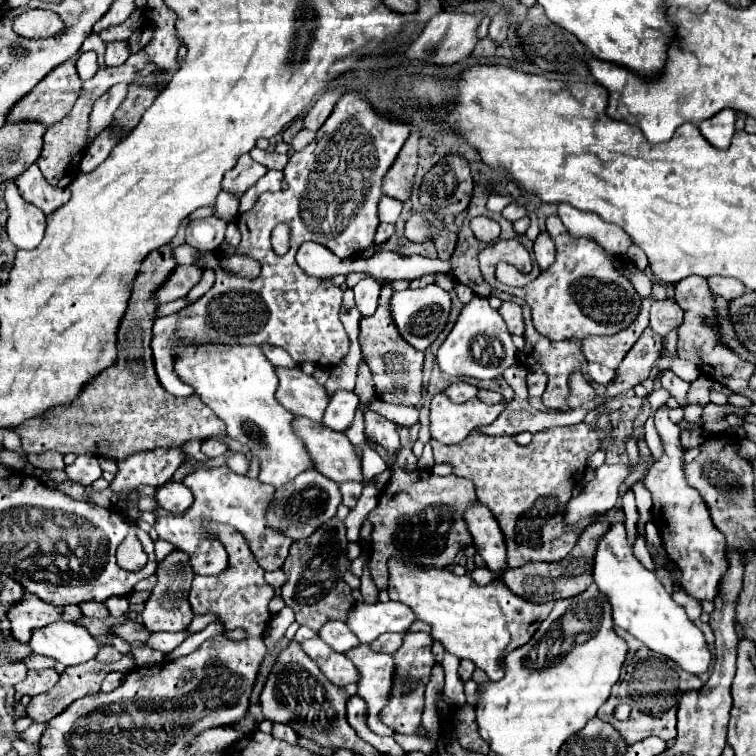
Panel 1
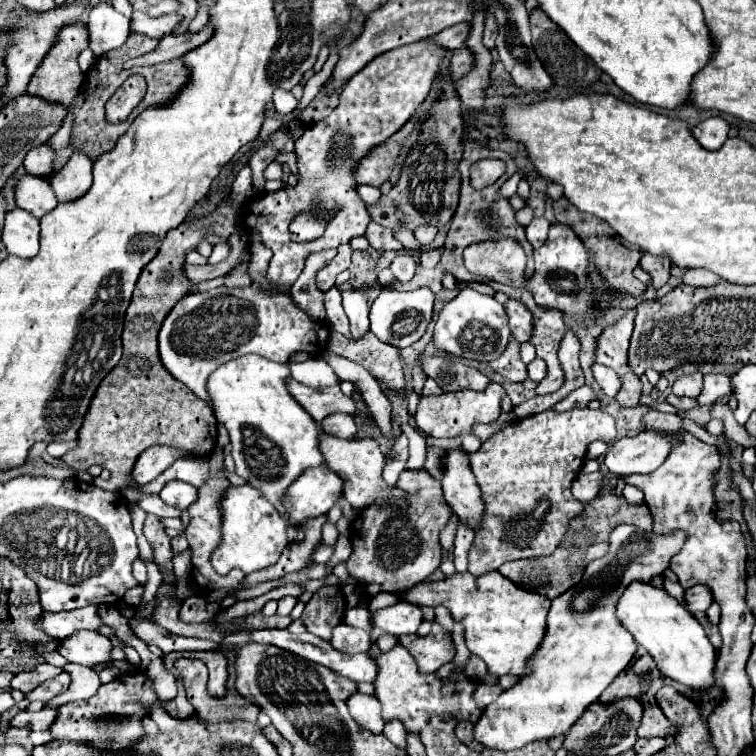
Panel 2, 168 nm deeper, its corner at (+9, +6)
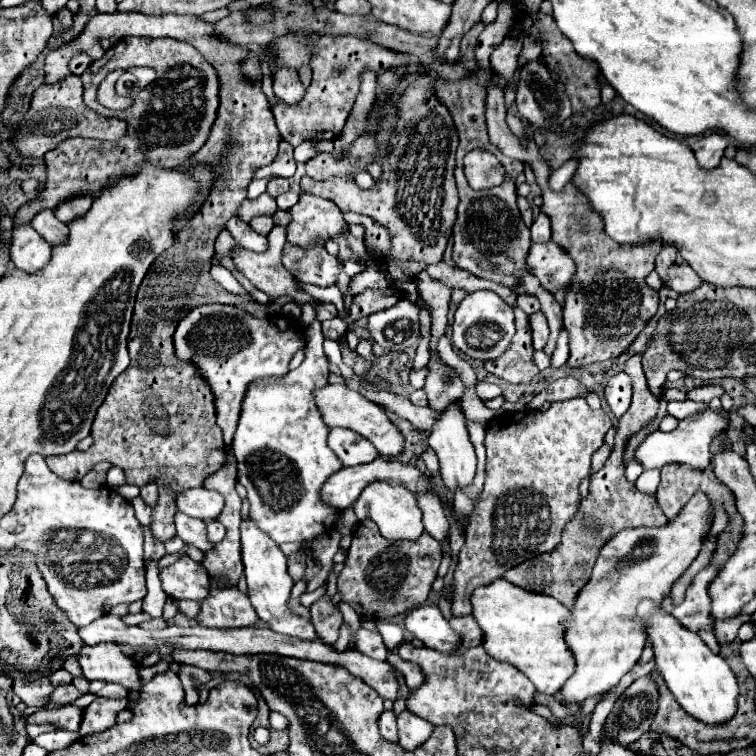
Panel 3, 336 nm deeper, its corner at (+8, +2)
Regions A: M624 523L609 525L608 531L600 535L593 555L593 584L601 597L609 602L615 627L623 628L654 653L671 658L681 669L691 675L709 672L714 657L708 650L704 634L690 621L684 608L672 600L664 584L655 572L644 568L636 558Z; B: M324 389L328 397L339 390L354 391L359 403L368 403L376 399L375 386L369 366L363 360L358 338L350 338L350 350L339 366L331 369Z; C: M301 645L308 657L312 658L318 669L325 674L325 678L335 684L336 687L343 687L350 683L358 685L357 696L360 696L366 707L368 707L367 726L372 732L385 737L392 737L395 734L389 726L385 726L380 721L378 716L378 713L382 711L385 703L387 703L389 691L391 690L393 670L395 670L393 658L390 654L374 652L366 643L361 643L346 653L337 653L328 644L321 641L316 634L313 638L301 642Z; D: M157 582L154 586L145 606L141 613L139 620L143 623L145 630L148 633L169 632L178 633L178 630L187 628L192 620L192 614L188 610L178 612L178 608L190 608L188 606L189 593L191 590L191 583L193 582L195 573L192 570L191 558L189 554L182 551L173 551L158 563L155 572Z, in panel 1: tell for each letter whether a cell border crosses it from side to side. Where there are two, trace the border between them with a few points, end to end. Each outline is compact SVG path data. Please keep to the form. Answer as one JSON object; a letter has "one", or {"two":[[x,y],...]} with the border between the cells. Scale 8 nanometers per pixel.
{"A":"one","B":{"two":[[362,359],[356,371],[353,390]]},"C":{"two":[[345,653],[344,655],[355,667],[357,673],[356,682]]},"D":"one"}

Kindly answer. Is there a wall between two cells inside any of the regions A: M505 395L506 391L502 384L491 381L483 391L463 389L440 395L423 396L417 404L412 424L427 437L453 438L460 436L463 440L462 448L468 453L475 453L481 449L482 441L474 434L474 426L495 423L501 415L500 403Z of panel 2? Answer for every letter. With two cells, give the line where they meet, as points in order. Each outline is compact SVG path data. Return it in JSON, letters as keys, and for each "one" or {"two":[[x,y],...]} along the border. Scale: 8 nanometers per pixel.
{"A":"one"}

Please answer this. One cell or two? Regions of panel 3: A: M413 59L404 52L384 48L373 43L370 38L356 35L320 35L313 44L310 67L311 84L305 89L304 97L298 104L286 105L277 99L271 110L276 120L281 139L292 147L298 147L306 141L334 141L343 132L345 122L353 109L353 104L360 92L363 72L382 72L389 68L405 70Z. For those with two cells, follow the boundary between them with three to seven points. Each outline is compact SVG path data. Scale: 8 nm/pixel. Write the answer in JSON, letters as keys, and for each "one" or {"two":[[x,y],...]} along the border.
{"A":"one"}

